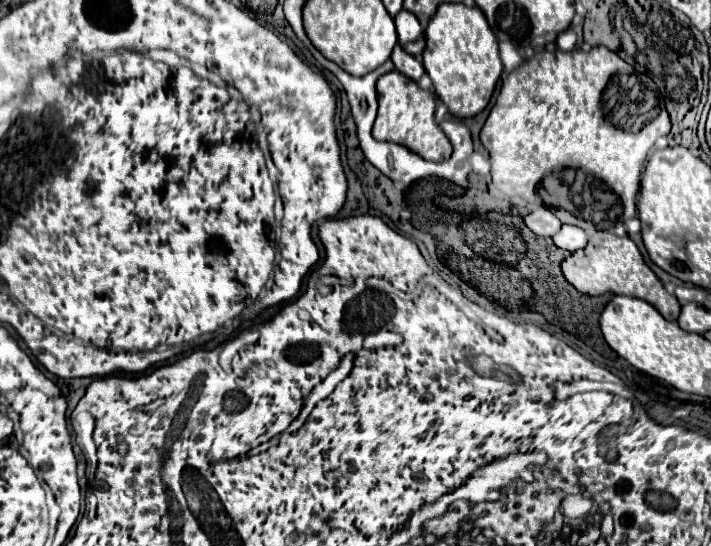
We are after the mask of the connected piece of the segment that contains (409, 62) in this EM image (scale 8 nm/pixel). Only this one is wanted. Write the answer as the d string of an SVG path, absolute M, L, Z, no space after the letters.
M399 44L393 48L391 60L393 60L393 64L395 64L395 68L397 68L399 72L403 72L407 78L411 78L411 80L415 80L415 82L425 74L423 64L421 64L415 56L407 54Z

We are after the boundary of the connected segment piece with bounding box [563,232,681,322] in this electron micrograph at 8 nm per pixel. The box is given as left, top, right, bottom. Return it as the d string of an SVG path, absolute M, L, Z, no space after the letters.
M597 232L595 236L589 238L589 244L583 250L577 250L563 260L563 274L583 294L589 294L589 296L599 296L605 292L627 294L627 296L649 302L661 312L661 316L665 316L671 322L677 322L679 318L679 312L681 312L679 300L663 288L661 280L643 262L643 256L635 246L635 242L627 236L619 238L609 232Z

